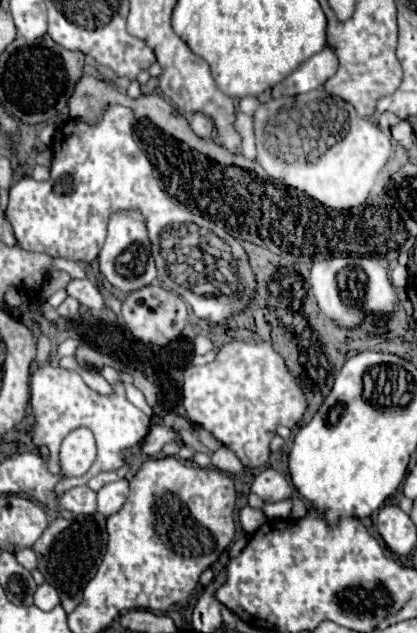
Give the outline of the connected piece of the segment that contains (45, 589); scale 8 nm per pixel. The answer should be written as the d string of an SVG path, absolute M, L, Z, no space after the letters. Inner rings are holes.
M44 582L44 584L36 590L36 594L34 594L34 604L36 604L40 610L52 610L52 608L56 608L56 606L60 604L60 596L58 596L58 592L56 592L54 586L50 586L50 584Z

